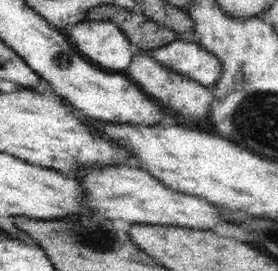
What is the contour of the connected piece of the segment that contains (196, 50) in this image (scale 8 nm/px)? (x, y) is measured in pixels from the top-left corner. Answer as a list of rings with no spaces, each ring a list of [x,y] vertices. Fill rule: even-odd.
[[[178,39],[166,45],[149,50],[162,67],[168,67],[193,79],[204,87],[213,86],[221,76],[222,66],[217,55],[206,51],[200,43]]]

